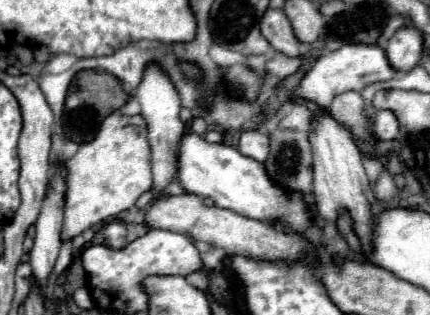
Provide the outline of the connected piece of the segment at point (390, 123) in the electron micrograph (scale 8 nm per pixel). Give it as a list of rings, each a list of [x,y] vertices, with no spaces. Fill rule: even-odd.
[[[381,110],[377,112],[375,120],[373,120],[373,132],[379,140],[393,140],[399,134],[399,126],[397,126],[397,118],[393,112],[389,110]]]

